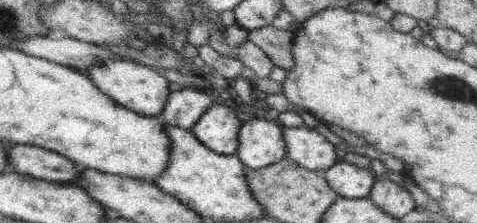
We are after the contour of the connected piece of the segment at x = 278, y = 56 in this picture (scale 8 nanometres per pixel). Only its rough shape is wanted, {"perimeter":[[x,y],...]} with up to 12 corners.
{"perimeter":[[273,24],[249,30],[248,39],[278,66],[294,66],[289,29]]}

